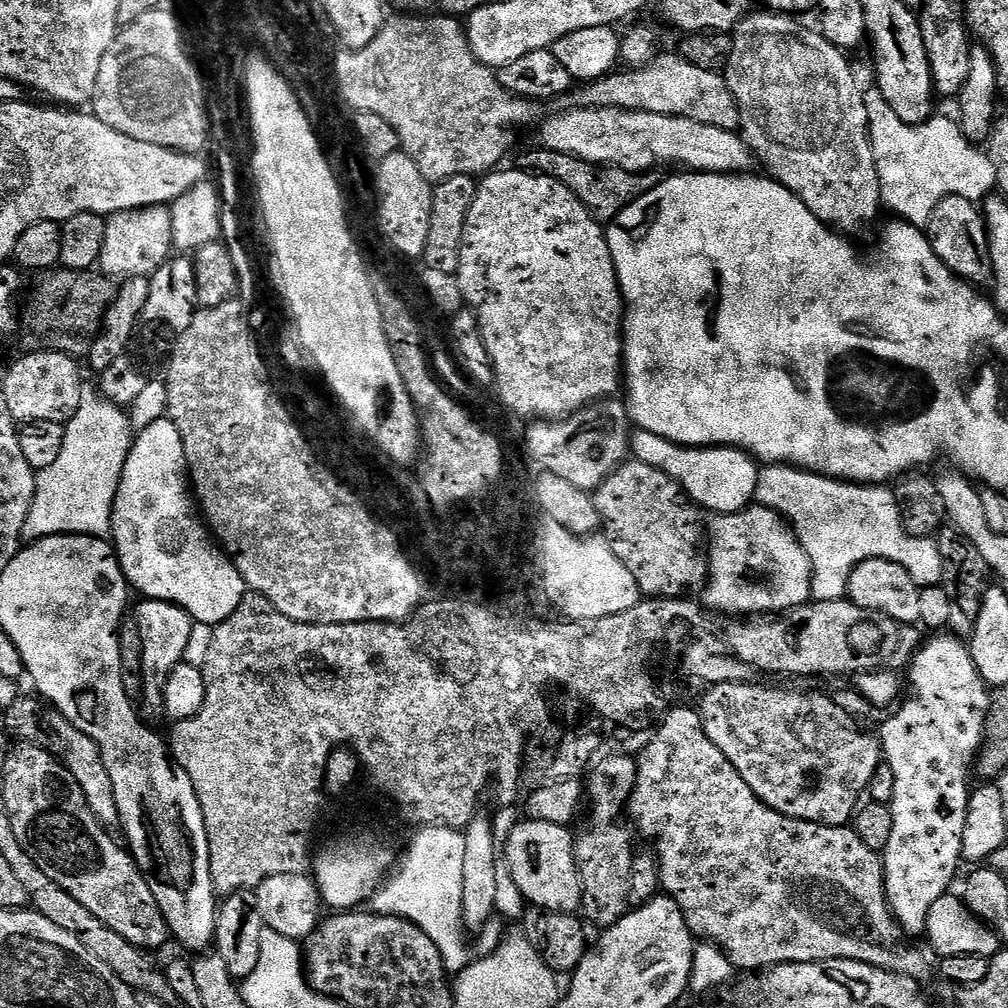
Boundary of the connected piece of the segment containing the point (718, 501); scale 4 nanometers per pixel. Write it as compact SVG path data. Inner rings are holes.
M638 430L633 433L632 454L639 463L654 466L675 478L689 499L712 514L732 515L755 501L761 471L755 457L739 448L690 448L650 431Z

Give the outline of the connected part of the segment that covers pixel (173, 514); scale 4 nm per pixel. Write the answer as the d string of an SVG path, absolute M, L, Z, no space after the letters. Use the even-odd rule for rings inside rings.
M170 418L154 421L135 437L112 507L111 537L114 539L116 556L120 559L120 569L129 585L135 591L137 588L141 597L177 604L189 612L197 624L215 626L222 623L230 618L230 614L234 614L234 610L238 610L246 595L242 574L214 539L207 523L198 515L182 434L178 434L178 426L174 426Z

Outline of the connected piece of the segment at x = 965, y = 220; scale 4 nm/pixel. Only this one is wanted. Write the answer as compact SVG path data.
M951 196L943 200L936 207L936 213L930 225L930 239L932 241L932 249L936 251L938 258L942 258L942 262L955 276L959 276L961 280L966 280L973 286L984 286L980 284L995 285L994 262L992 261L990 246L988 245L988 225L981 205L977 201L967 200L961 196Z

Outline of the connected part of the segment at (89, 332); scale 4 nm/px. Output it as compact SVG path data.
M52 270L37 280L40 281L36 284L36 293L29 298L28 305L26 300L22 308L22 332L24 328L28 335L28 348L36 350L43 346L50 352L64 353L75 358L87 357L116 300L117 281L92 270Z

